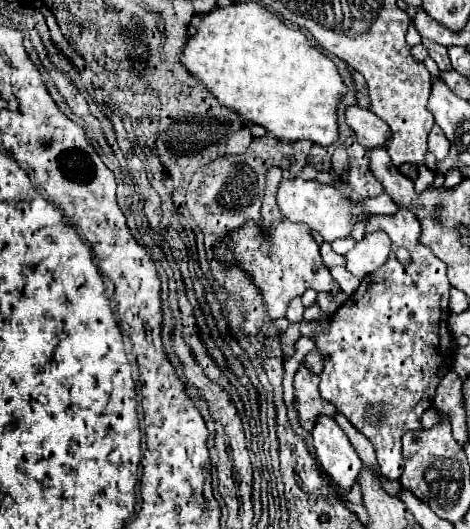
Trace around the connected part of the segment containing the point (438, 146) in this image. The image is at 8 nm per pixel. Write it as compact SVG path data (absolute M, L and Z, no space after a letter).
M433 126L431 134L429 134L429 152L435 154L435 158L441 162L443 158L447 158L449 148L451 148L451 144L445 138L445 134L441 134L441 128L439 126Z

